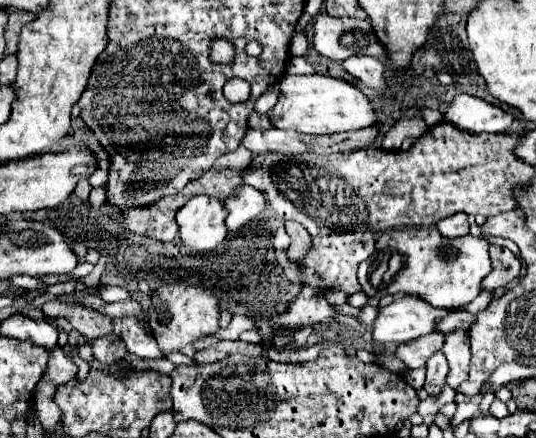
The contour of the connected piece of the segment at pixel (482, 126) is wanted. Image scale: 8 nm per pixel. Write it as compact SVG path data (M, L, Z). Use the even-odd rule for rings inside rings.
M458 94L452 104L448 106L444 120L450 124L456 124L456 128L466 132L504 132L514 122L514 116L510 112L504 112L502 108L488 104L480 98Z

